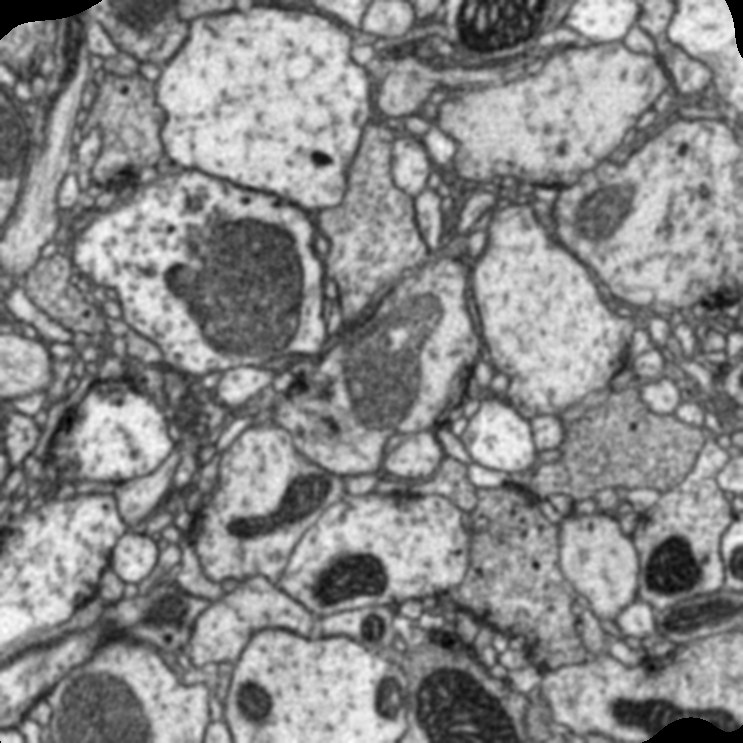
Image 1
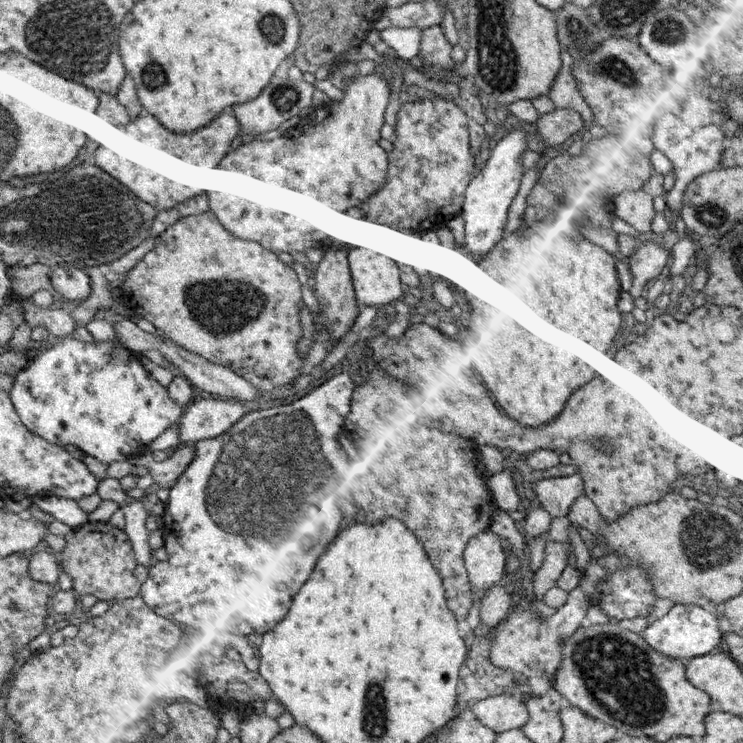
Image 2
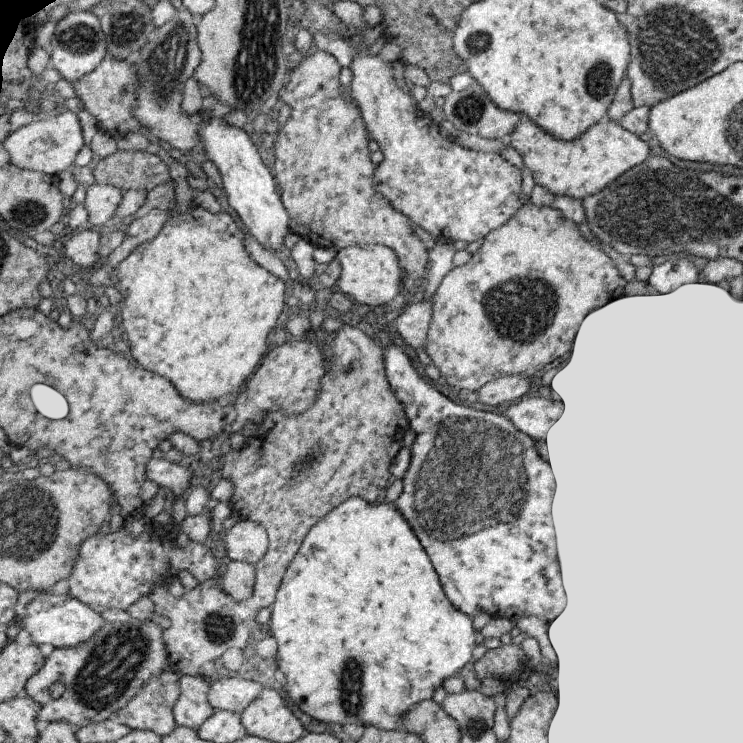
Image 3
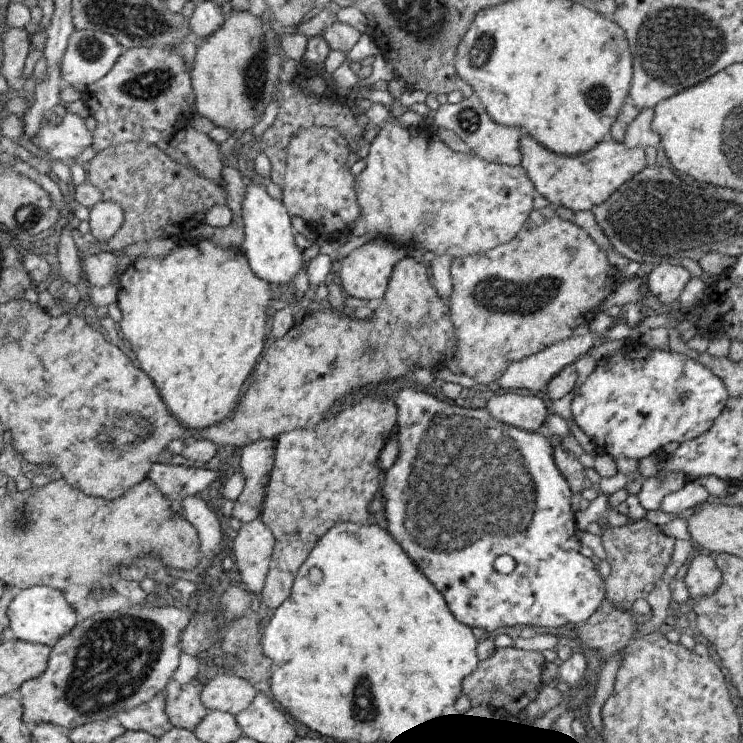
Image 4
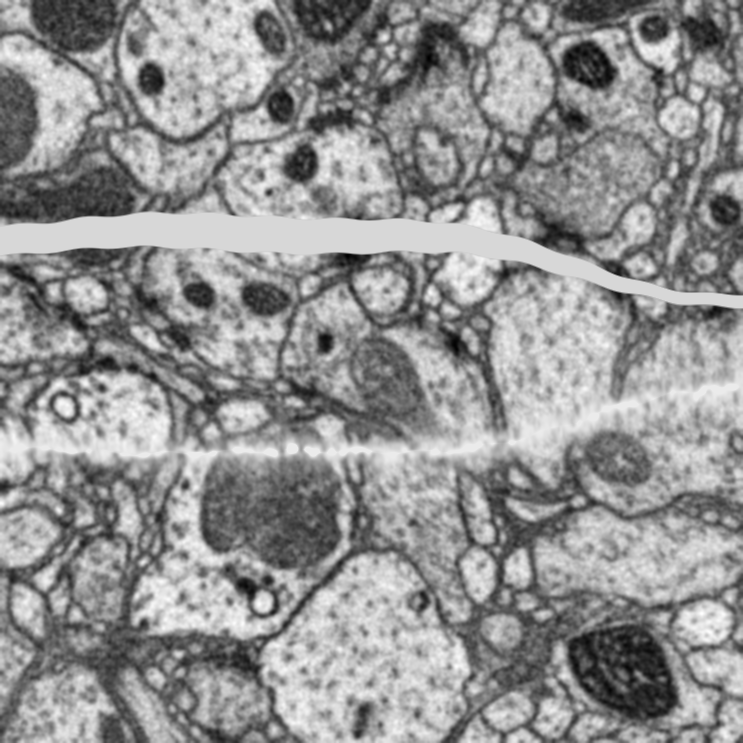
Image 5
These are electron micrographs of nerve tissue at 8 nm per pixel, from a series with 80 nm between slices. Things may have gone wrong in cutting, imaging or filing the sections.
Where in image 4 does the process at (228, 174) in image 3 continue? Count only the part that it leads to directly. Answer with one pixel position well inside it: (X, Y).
(270, 244)

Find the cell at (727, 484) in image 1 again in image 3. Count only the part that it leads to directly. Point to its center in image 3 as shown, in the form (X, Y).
(52, 146)

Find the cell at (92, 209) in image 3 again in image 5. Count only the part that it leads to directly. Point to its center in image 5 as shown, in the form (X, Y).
(637, 228)

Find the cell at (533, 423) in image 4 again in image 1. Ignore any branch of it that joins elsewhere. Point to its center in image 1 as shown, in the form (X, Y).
(237, 384)

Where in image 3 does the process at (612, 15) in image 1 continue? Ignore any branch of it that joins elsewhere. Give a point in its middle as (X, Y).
(64, 621)

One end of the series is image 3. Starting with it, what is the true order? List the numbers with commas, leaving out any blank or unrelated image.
3, 2, 4, 5, 1

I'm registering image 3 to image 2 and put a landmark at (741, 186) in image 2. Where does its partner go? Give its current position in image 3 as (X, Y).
(0, 186)

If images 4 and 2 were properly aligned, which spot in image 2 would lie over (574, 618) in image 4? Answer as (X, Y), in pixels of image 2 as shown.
(170, 618)

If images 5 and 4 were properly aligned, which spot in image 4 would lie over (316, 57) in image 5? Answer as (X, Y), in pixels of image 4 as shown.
(434, 76)

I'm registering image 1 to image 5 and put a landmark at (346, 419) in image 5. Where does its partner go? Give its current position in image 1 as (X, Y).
(330, 351)

